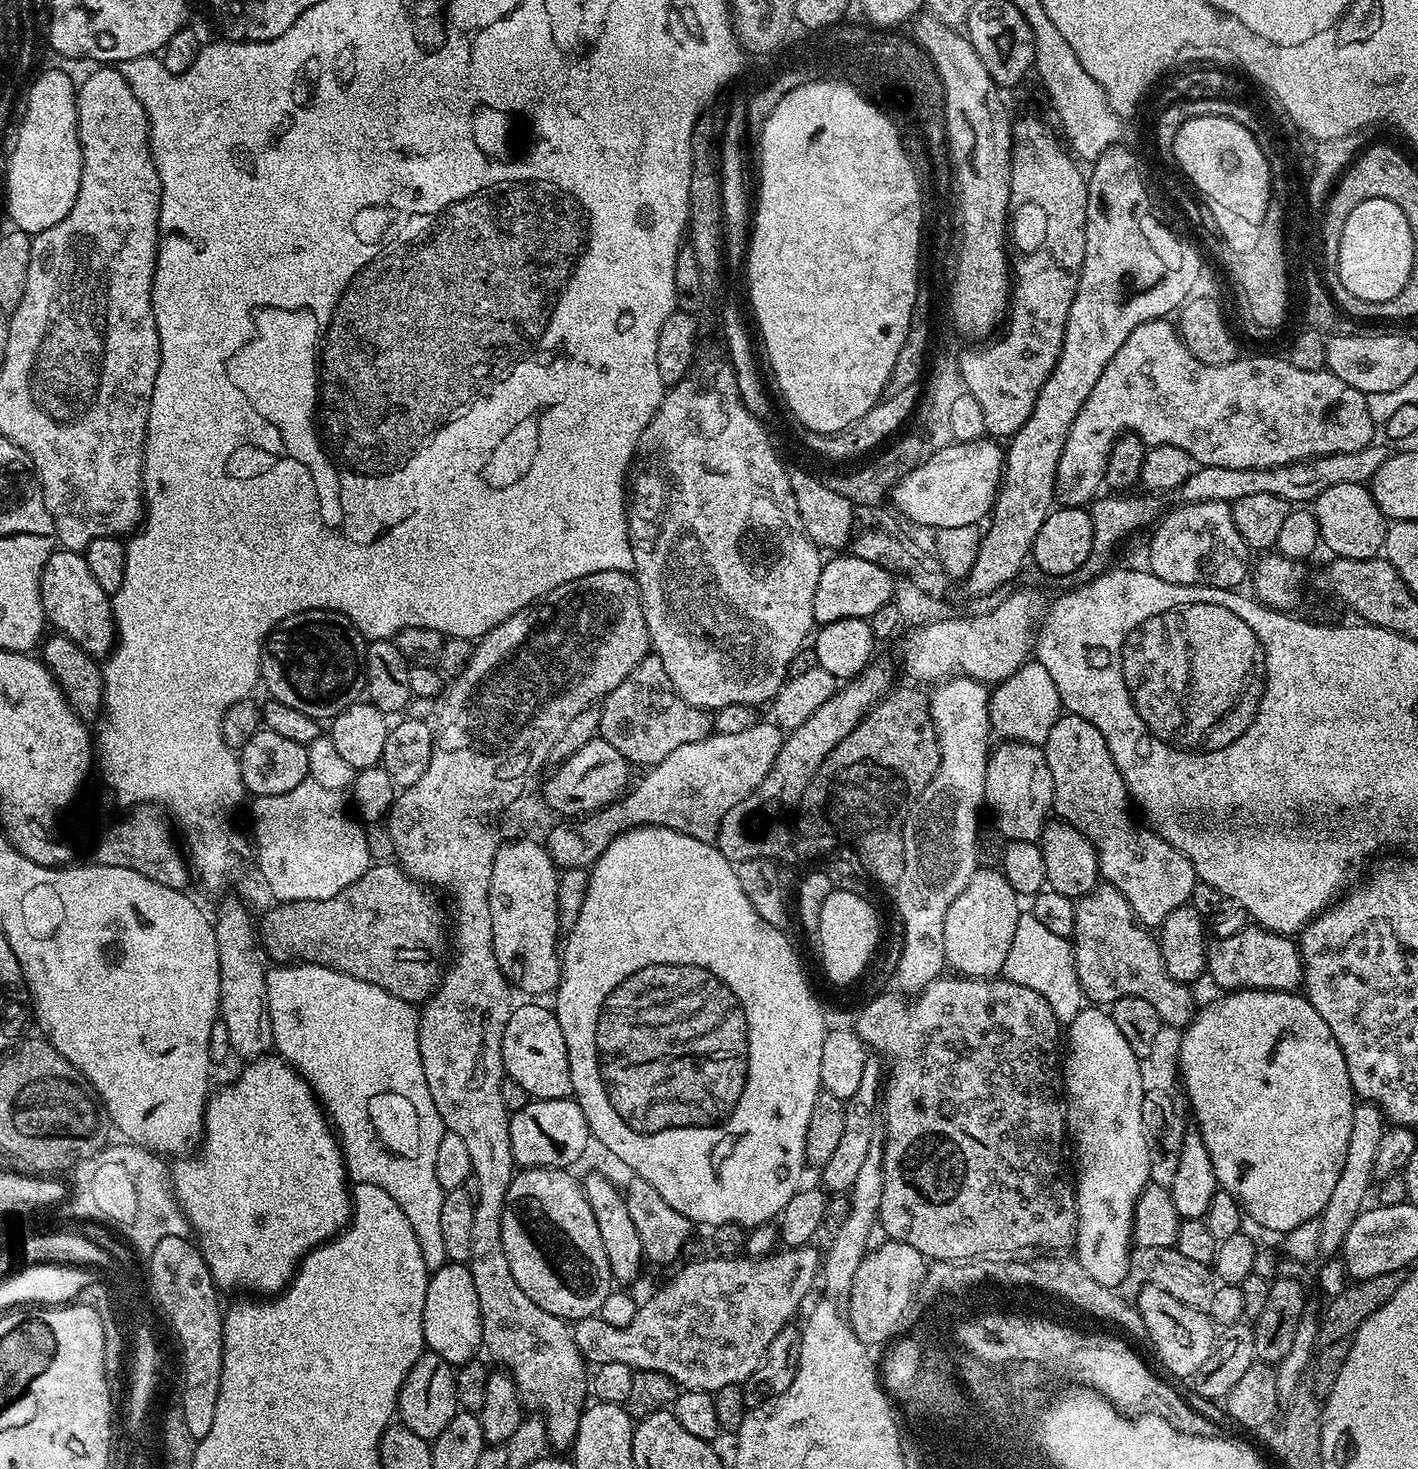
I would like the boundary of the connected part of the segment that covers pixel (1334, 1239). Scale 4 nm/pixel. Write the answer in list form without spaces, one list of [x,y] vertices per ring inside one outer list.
[[[1360,1102],[1352,1109],[1350,1122],[1350,1142],[1346,1146],[1346,1162],[1342,1166],[1342,1174],[1334,1185],[1334,1194],[1330,1194],[1330,1202],[1326,1202],[1320,1213],[1321,1233],[1318,1246],[1325,1257],[1332,1258],[1344,1247],[1344,1239],[1354,1226],[1357,1216],[1364,1211],[1368,1196],[1368,1187],[1374,1184],[1374,1158],[1378,1154],[1378,1142],[1382,1142],[1382,1134],[1386,1127],[1386,1117],[1376,1104]]]

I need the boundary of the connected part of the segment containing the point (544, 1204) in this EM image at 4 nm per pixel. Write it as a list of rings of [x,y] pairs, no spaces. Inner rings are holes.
[[[562,1168],[517,1171],[510,1182],[510,1190],[506,1190],[502,1210],[502,1247],[506,1249],[506,1262],[510,1262],[514,1282],[522,1286],[530,1302],[538,1302],[542,1310],[569,1322],[597,1315],[614,1288],[606,1246],[602,1246],[602,1238],[598,1235],[598,1222],[594,1222],[594,1210],[586,1200],[583,1183],[575,1180],[572,1174]]]

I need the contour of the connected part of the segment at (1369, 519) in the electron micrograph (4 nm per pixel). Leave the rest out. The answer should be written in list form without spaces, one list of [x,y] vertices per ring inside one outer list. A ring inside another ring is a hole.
[[[1338,482],[1338,486],[1322,490],[1311,509],[1318,522],[1320,543],[1325,549],[1328,547],[1332,551],[1333,557],[1369,560],[1381,555],[1389,521],[1372,496],[1371,487],[1354,482]]]

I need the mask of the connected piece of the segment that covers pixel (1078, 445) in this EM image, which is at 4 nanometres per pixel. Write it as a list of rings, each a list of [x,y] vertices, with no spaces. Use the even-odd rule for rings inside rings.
[[[1161,318],[1142,322],[1138,330],[1118,346],[1118,354],[1110,358],[1106,370],[1102,370],[1102,378],[1094,385],[1094,390],[1090,390],[1090,398],[1082,402],[1082,410],[1078,410],[1078,418],[1074,418],[1074,426],[1070,426],[1070,434],[1066,434],[1066,446],[1062,446],[1062,458],[1058,458],[1058,470],[1056,471],[1056,500],[1064,506],[1084,506],[1097,495],[1096,492],[1104,484],[1106,466],[1110,458],[1110,450],[1119,436],[1131,434],[1139,436],[1145,445],[1155,446],[1157,444],[1169,444],[1178,446],[1178,450],[1186,450],[1190,458],[1194,458],[1200,466],[1230,466],[1230,470],[1258,470],[1259,468],[1277,468],[1293,464],[1299,460],[1311,460],[1314,456],[1329,456],[1330,454],[1350,454],[1360,452],[1365,446],[1373,443],[1377,425],[1370,418],[1367,395],[1354,386],[1346,386],[1342,378],[1338,378],[1333,372],[1321,370],[1298,370],[1287,358],[1280,360],[1276,356],[1244,356],[1241,355],[1235,360],[1222,366],[1210,366],[1206,362],[1198,362],[1194,354],[1184,345],[1184,339],[1179,334],[1177,325],[1171,319]]]

